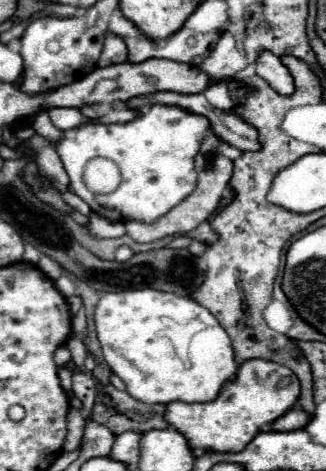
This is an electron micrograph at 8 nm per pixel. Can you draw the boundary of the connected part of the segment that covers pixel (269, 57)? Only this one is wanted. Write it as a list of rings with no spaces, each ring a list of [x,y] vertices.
[[[260,51],[256,59],[256,75],[270,83],[274,91],[280,95],[292,95],[292,75],[288,75],[288,69],[282,65],[280,57],[276,57],[270,51]]]

